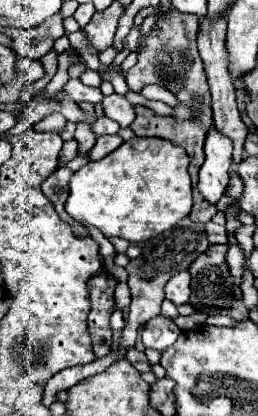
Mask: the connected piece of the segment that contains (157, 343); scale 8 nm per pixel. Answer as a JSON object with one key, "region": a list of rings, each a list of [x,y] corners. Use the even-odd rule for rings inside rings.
{"region":[[[153,317],[147,321],[141,339],[143,339],[145,347],[151,347],[151,349],[157,349],[163,353],[167,347],[171,347],[177,341],[179,333],[181,333],[181,329],[173,321],[165,319],[165,317]]]}

